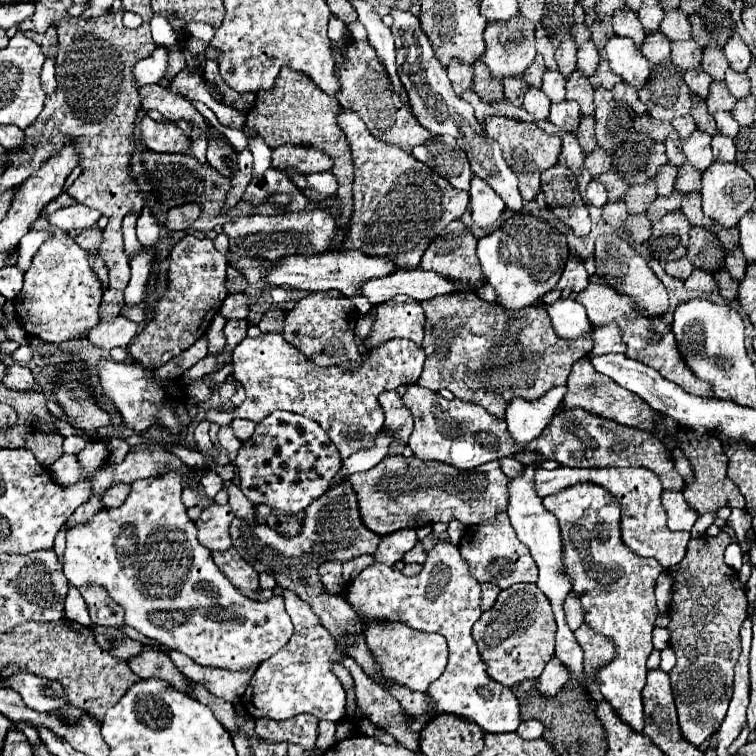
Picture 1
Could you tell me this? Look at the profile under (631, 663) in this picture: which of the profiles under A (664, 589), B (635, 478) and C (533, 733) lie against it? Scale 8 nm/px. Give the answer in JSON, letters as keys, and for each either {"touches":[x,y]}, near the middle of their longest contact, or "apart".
{"A":{"touches":[654,592]},"B":{"touches":[619,519]},"C":"apart"}

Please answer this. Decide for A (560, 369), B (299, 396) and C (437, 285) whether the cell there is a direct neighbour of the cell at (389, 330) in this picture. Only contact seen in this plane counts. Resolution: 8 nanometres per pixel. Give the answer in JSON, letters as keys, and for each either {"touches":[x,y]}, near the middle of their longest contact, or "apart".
{"A":{"touches":[424,322]},"B":{"touches":[396,338]},"C":{"touches":[394,296]}}

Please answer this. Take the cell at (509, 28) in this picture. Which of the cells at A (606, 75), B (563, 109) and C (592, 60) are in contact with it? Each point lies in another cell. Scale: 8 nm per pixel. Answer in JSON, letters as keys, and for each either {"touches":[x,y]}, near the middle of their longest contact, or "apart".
{"A":"apart","B":"apart","C":"apart"}

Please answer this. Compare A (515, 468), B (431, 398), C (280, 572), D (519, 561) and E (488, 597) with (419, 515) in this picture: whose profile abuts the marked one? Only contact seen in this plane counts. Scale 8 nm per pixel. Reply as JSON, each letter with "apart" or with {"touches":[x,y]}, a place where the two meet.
{"A":{"touches":[501,469]},"B":{"touches":[451,465]},"C":{"touches":[359,509]},"D":{"touches":[486,521]},"E":"apart"}

